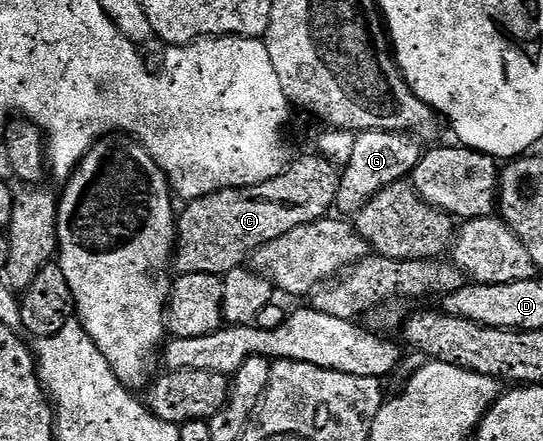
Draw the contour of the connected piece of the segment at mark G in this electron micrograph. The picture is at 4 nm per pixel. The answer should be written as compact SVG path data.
M365 131L357 136L349 163L343 166L340 176L336 210L340 214L358 214L372 197L391 184L408 178L420 161L423 145L410 132Z

